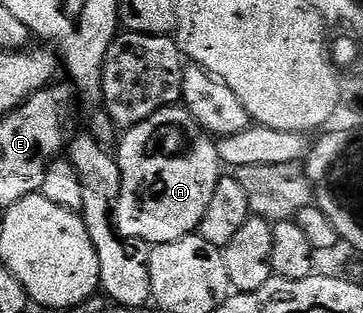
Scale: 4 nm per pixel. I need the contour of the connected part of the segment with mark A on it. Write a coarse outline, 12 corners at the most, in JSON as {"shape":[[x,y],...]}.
{"shape":[[184,105],[122,134],[123,238],[194,233],[223,176]]}

